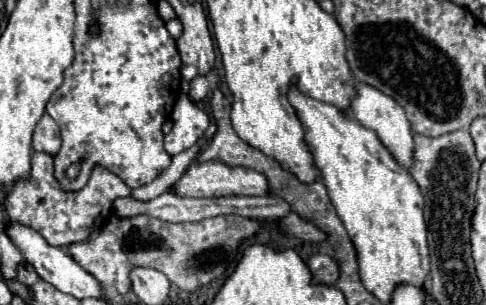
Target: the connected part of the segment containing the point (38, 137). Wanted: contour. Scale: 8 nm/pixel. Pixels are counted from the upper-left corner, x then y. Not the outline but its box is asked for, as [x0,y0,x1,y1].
[32,113,60,155]

